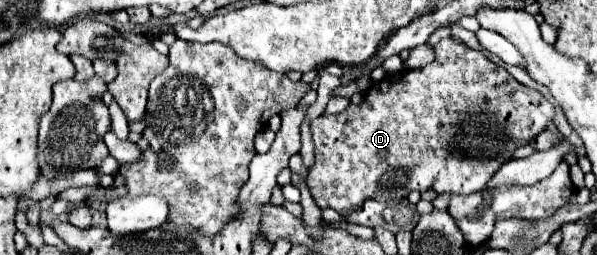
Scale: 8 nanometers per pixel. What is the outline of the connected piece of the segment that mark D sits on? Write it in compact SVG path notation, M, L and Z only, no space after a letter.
M448 37L448 39L442 39L436 47L436 59L432 63L428 63L426 67L420 67L420 69L404 69L402 73L388 73L380 83L372 83L370 85L370 91L364 93L364 99L360 105L354 105L350 103L344 111L340 113L334 113L334 115L322 115L318 119L312 121L310 129L312 129L312 139L314 139L314 145L316 145L316 163L314 167L310 169L310 175L308 175L308 189L316 201L316 205L320 209L334 209L338 211L340 215L348 215L356 209L360 209L364 205L364 201L368 199L376 199L376 201L390 201L390 199L402 199L402 197L408 197L410 191L428 191L428 189L434 189L438 195L442 193L460 193L460 195L470 195L470 193L476 193L476 191L484 191L486 183L492 179L492 175L498 171L498 167L502 167L502 163L510 161L510 155L514 153L514 149L526 145L532 137L536 137L540 131L544 131L550 121L552 121L552 103L548 103L548 99L538 93L536 89L530 89L530 87L524 87L522 83L518 83L504 67L492 63L482 51L474 51L472 47Z

